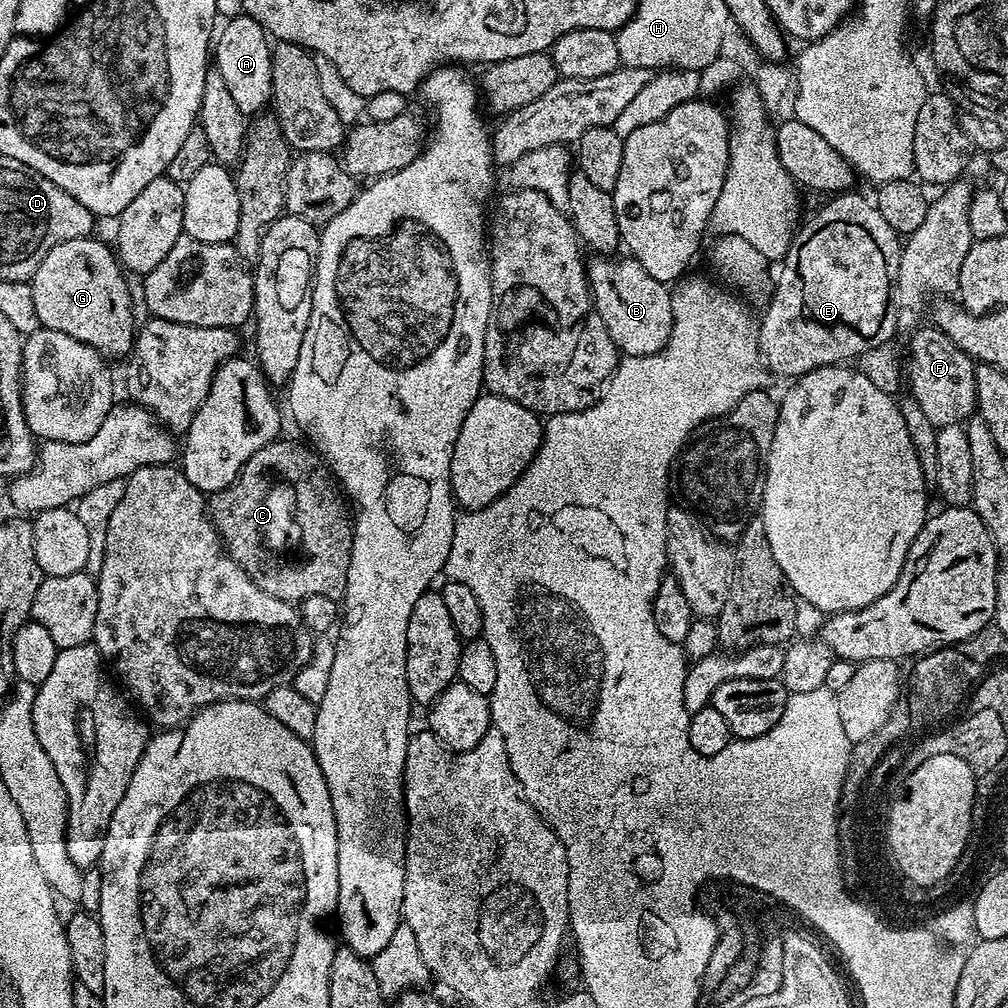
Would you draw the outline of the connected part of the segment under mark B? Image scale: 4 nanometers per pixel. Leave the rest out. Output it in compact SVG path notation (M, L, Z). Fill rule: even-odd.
M596 258L587 265L588 282L596 312L606 322L617 352L633 356L649 356L660 352L672 333L672 292L669 285L650 278L646 270L631 258Z

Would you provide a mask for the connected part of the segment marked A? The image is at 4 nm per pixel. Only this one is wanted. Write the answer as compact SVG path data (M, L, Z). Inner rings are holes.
M233 16L227 21L224 29L219 29L214 40L214 71L222 74L223 81L226 82L226 90L230 90L230 98L234 98L238 110L244 112L245 117L252 118L263 113L269 107L272 99L272 50L270 37L254 18L245 16Z

